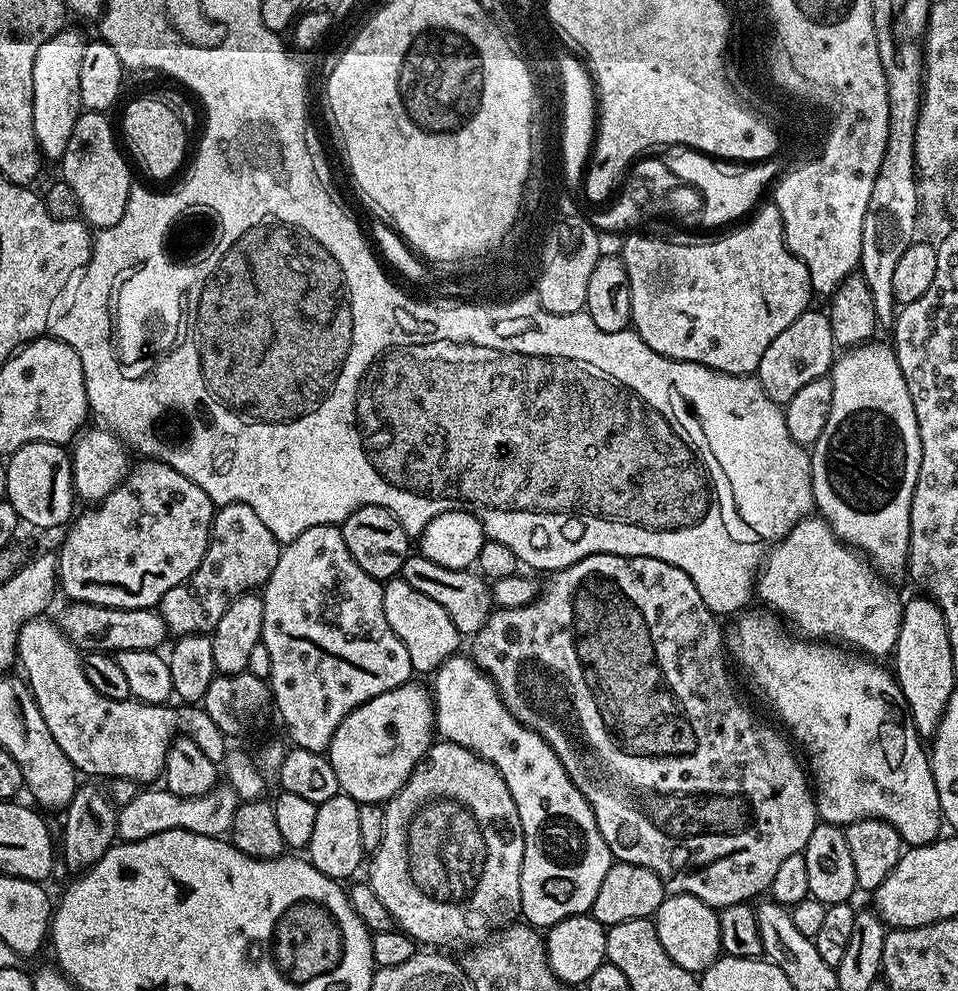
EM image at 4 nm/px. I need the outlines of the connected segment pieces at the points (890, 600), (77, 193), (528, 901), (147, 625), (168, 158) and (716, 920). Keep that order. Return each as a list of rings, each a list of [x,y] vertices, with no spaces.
[[[809,514],[805,516],[803,520],[797,522],[781,540],[771,545],[770,551],[767,553],[766,559],[763,561],[762,567],[756,577],[754,592],[758,600],[760,596],[761,602],[765,604],[761,605],[763,605],[769,613],[775,614],[781,621],[787,622],[801,637],[817,642],[835,642],[837,645],[847,646],[857,653],[867,654],[872,658],[884,658],[880,656],[891,657],[893,653],[895,653],[896,643],[898,642],[898,630],[902,626],[902,614],[904,613],[904,600],[902,596],[899,596],[888,584],[891,583],[889,583],[885,577],[881,576],[861,553],[857,552],[855,548],[845,544],[844,541],[838,539],[838,537],[833,534],[831,526],[827,524],[823,518],[816,514]]]
[[[81,111],[62,161],[62,178],[68,183],[70,190],[74,190],[74,198],[78,198],[80,216],[96,230],[114,226],[114,222],[118,222],[118,218],[126,214],[126,202],[134,186],[133,169],[118,143],[117,129],[116,132],[112,129],[108,119],[103,112]]]
[[[451,656],[440,664],[431,677],[433,680],[432,684],[430,683],[430,695],[436,714],[434,728],[443,739],[478,754],[495,766],[510,790],[510,798],[514,798],[514,806],[518,806],[518,818],[522,822],[524,835],[520,875],[520,916],[531,927],[547,930],[571,916],[591,913],[594,898],[598,898],[598,889],[602,887],[602,878],[606,878],[606,870],[610,870],[614,863],[610,846],[606,838],[602,838],[602,830],[598,830],[594,810],[590,802],[586,802],[582,790],[574,786],[558,754],[554,754],[552,747],[538,733],[518,722],[518,718],[514,718],[510,710],[506,710],[496,683],[485,672],[481,672],[475,660],[464,656]]]
[[[69,603],[69,608],[58,617],[61,632],[69,642],[84,652],[107,652],[109,654],[138,650],[139,648],[159,649],[164,636],[169,635],[168,627],[159,611],[151,608],[107,608],[93,604]]]
[[[140,96],[125,106],[122,140],[126,145],[127,155],[134,164],[136,159],[135,167],[140,167],[152,180],[168,180],[176,171],[179,173],[185,167],[186,157],[189,155],[188,132],[184,129],[179,114],[166,101],[155,100],[152,96]]]
[[[685,892],[665,895],[658,906],[654,917],[658,930],[658,942],[662,942],[662,950],[682,966],[682,970],[693,974],[702,974],[720,959],[720,913],[706,902],[694,898]]]

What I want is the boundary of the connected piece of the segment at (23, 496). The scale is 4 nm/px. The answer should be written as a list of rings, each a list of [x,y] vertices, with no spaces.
[[[34,442],[7,457],[6,500],[12,504],[19,519],[36,528],[56,528],[73,519],[72,503],[77,503],[76,489],[72,486],[72,458],[61,445]]]

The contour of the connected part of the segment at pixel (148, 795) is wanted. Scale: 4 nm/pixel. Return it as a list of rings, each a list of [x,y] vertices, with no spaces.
[[[227,782],[217,783],[205,796],[179,796],[163,786],[148,786],[137,796],[130,798],[130,802],[119,805],[116,814],[116,834],[121,841],[130,844],[175,828],[220,838],[231,829],[236,808],[241,802]]]

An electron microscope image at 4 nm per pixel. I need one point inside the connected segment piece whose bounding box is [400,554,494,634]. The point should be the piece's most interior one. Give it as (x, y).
(465, 595)

